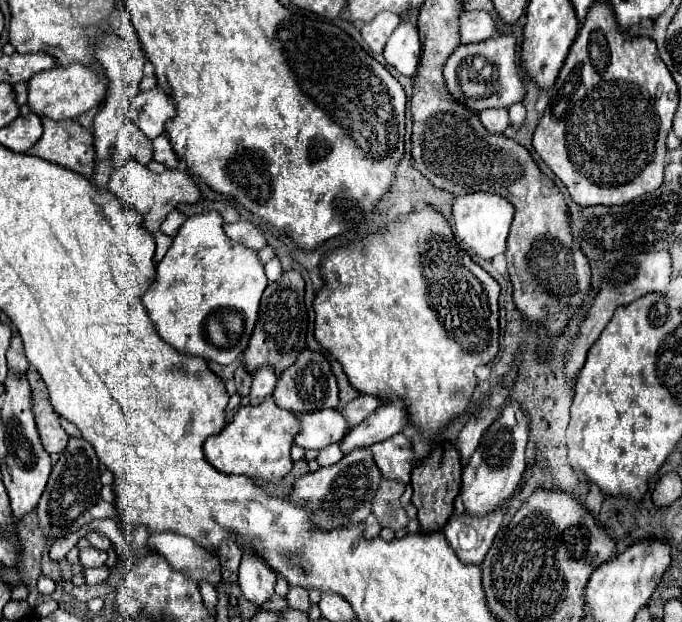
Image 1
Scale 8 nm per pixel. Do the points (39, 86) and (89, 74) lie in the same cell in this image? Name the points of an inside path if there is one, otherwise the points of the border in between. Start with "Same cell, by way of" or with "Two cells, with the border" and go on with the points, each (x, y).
Same cell, by way of (65, 74)

